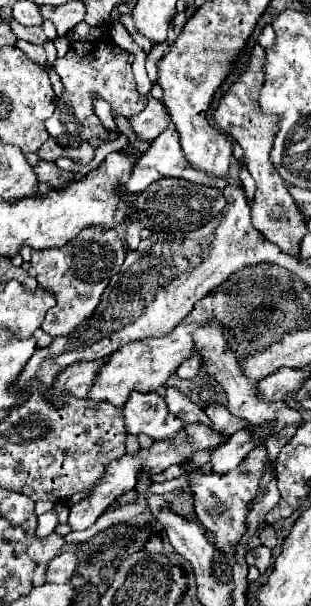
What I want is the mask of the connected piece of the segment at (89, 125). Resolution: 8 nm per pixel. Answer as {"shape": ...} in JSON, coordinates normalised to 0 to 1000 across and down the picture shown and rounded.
{"shape":[[[341,43],[296,46],[277,69],[232,73],[219,89],[206,96],[180,96],[180,102],[167,106],[212,145],[206,155],[180,162],[174,188],[148,198],[148,215],[161,218],[161,224],[174,224],[186,231],[186,238],[251,241],[257,234],[289,231],[289,228],[315,228],[334,234],[354,234],[373,228],[373,224],[347,221],[347,215],[328,208],[322,195],[302,188],[302,175],[296,175],[302,158],[354,168],[360,182],[399,188],[405,195],[463,182],[469,162],[457,162],[437,152],[431,122],[418,112],[418,89],[412,86],[367,89],[360,73],[367,69],[360,69]]]}

